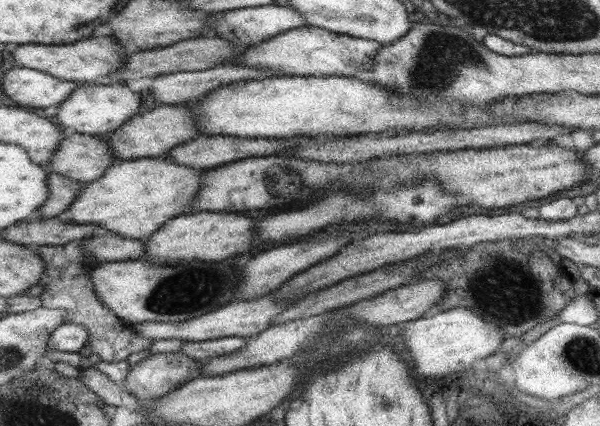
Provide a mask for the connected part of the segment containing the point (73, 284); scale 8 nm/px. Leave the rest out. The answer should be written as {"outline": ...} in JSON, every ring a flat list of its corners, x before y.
{"outline":[[72,240,62,245,32,247,34,253,43,261,43,272,38,284,42,286,39,294,40,306,43,308,58,308,64,312,63,324,80,324,87,331,86,345,92,354,97,354,105,363,125,361,129,354,147,349,153,342,135,334,130,326,117,318,92,291,90,270,99,264,92,258,86,258,80,250,80,240]]}

